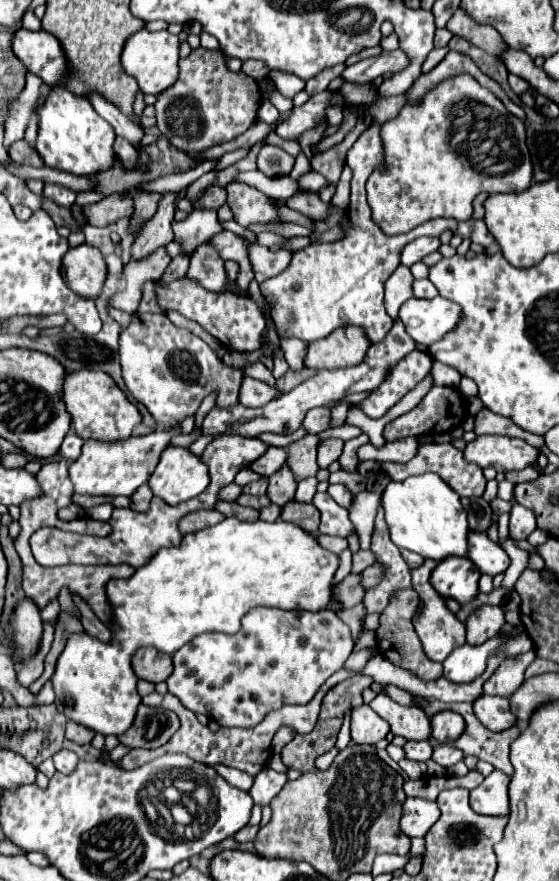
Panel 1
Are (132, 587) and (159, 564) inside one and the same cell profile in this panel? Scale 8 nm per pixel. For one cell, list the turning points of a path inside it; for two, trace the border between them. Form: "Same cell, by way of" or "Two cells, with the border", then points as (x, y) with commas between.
Same cell, by way of (144, 575)

